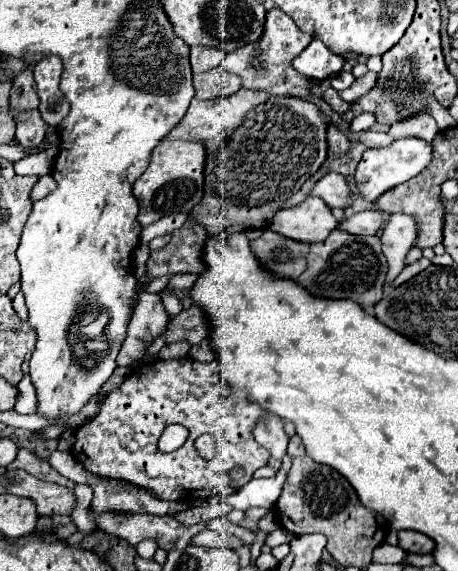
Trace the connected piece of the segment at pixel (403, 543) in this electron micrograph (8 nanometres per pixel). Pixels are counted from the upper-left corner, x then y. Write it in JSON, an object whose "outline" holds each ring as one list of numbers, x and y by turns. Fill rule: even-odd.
{"outline":[[404,530,398,532,398,546,406,552,416,552,416,554,432,554,432,548,436,546,432,538,424,536,422,532,414,530]]}

